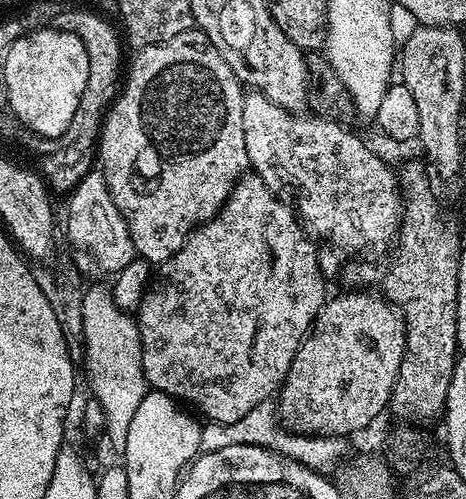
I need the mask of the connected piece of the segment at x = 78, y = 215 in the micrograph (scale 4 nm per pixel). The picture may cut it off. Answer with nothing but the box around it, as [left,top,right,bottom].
[66,170,136,274]

